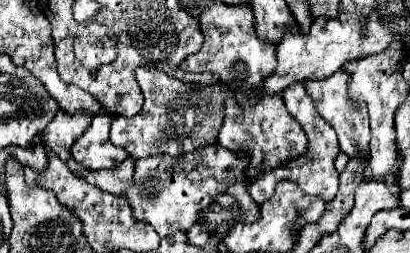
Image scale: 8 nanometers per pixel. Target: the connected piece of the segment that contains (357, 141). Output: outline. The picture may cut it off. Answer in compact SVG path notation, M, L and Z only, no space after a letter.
M339 69L337 73L333 73L327 79L321 79L321 81L307 79L305 87L307 87L307 93L311 95L311 99L315 103L315 109L319 111L319 115L335 129L341 149L347 155L357 155L360 152L367 153L370 143L368 110L363 103L355 103L349 97L349 93L347 93L347 89L349 89L349 75L347 75L347 71L345 69Z

